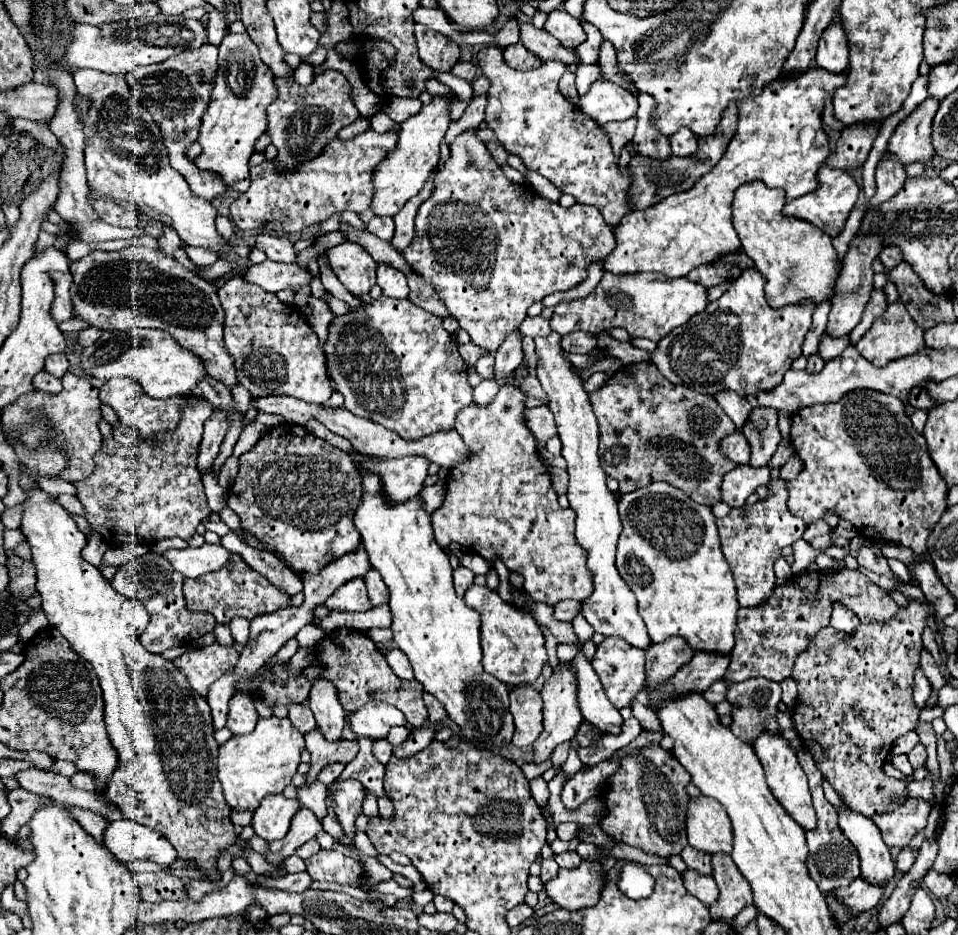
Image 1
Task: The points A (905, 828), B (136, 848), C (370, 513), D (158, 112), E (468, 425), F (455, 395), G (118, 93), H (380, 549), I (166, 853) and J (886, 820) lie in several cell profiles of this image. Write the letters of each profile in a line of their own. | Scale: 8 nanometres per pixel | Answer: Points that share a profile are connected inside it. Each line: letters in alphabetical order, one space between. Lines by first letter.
A J
B I
C H
D
E
F
G

